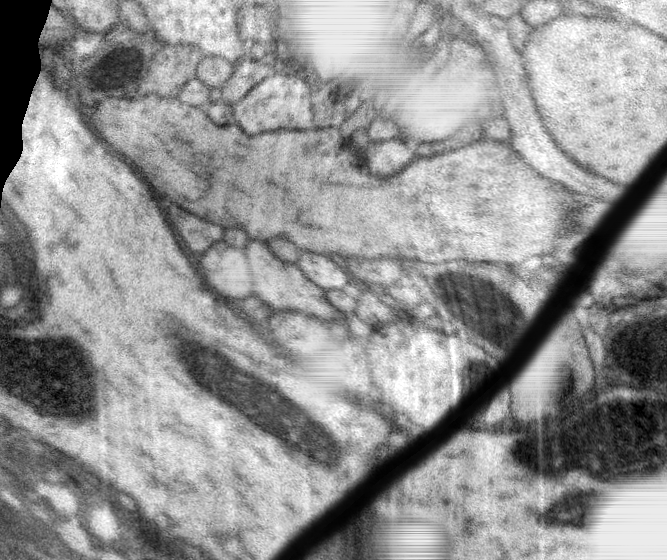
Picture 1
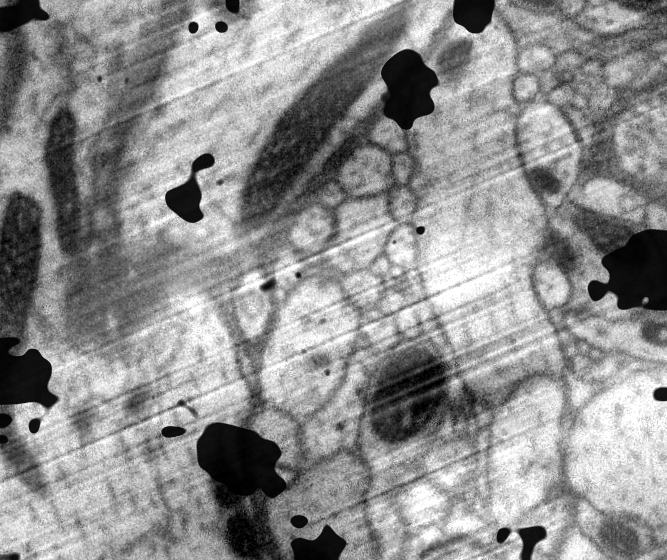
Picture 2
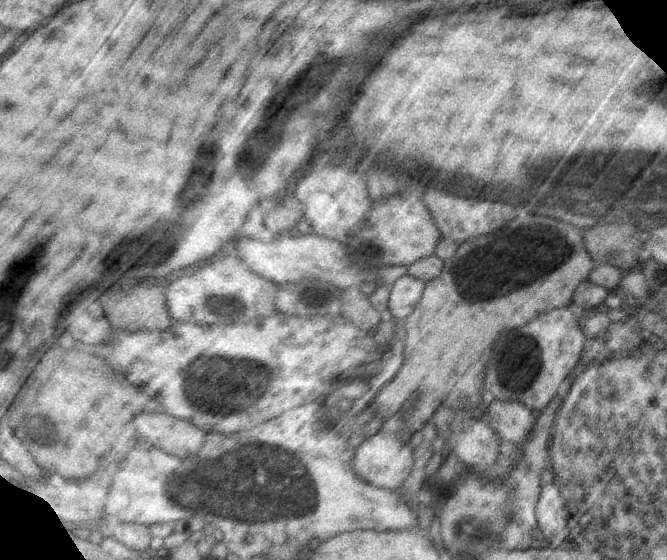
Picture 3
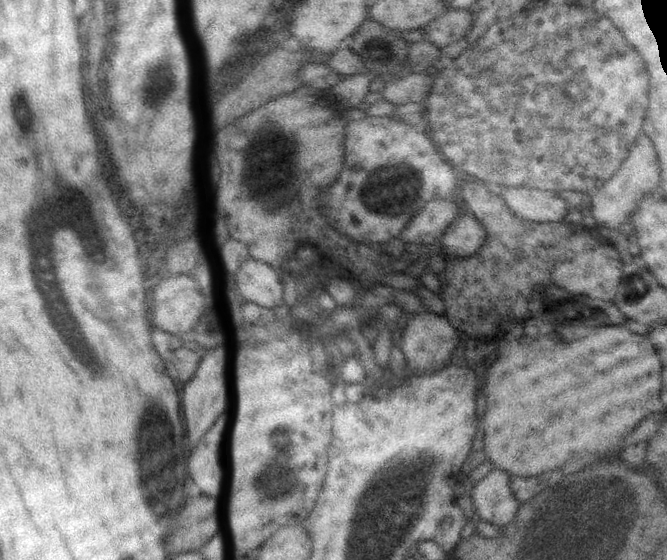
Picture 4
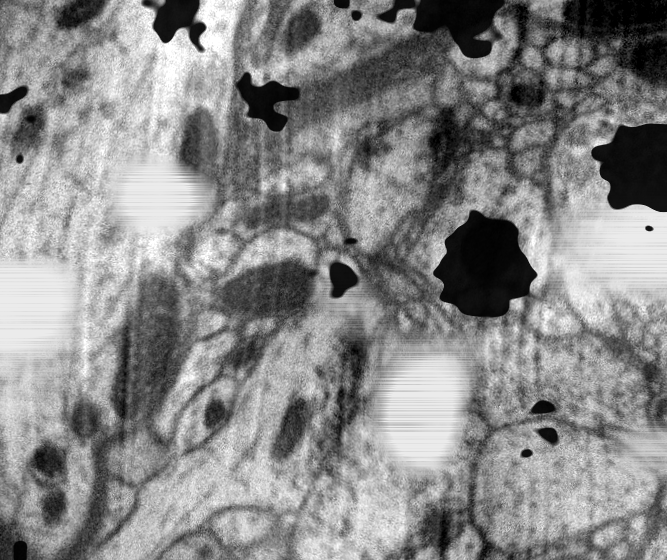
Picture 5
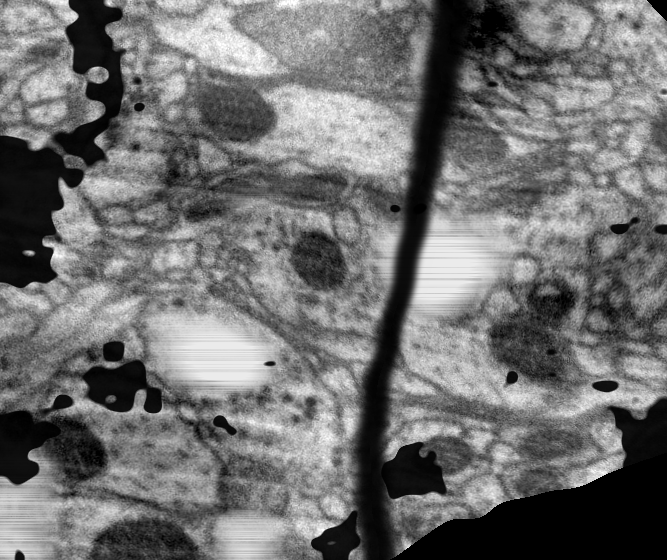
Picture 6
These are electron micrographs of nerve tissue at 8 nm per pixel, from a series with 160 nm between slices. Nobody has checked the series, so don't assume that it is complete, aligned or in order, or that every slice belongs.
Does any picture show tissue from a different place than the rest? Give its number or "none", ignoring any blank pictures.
6

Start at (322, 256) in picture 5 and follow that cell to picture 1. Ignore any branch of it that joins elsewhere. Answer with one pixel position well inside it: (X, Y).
(325, 273)

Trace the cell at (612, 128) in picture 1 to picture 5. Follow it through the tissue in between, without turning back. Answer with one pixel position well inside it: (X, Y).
(543, 479)

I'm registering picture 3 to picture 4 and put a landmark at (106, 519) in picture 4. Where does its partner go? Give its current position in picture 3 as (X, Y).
(88, 190)

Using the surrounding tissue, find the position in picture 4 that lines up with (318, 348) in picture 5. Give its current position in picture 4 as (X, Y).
(276, 367)

